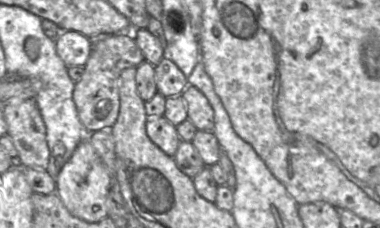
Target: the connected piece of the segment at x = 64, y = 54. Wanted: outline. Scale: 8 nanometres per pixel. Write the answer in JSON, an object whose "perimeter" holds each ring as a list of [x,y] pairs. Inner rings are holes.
{"perimeter":[[[65,30],[55,40],[55,46],[67,67],[84,66],[92,50],[92,40],[79,32]]]}

